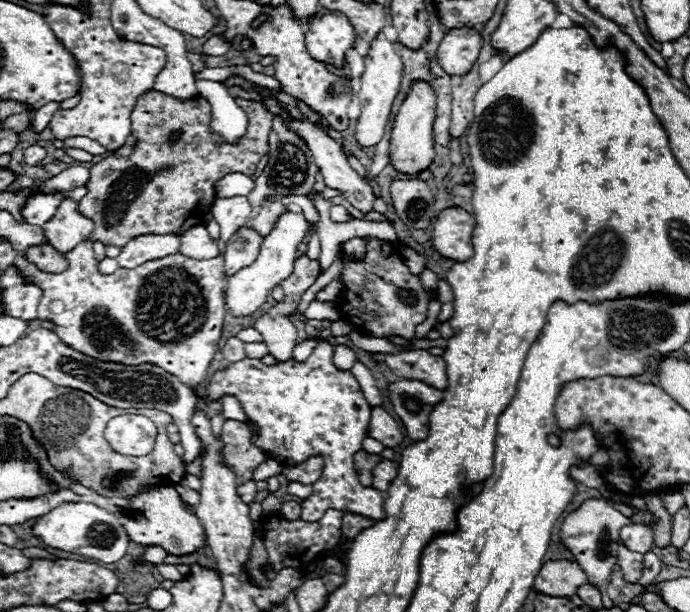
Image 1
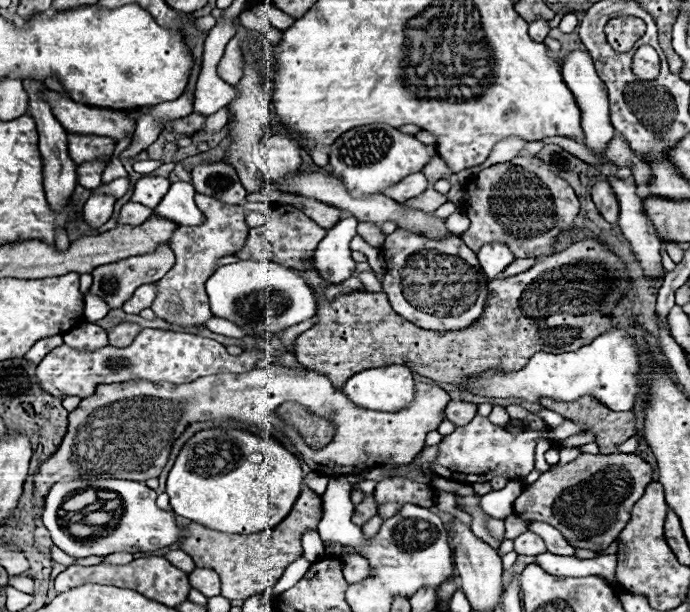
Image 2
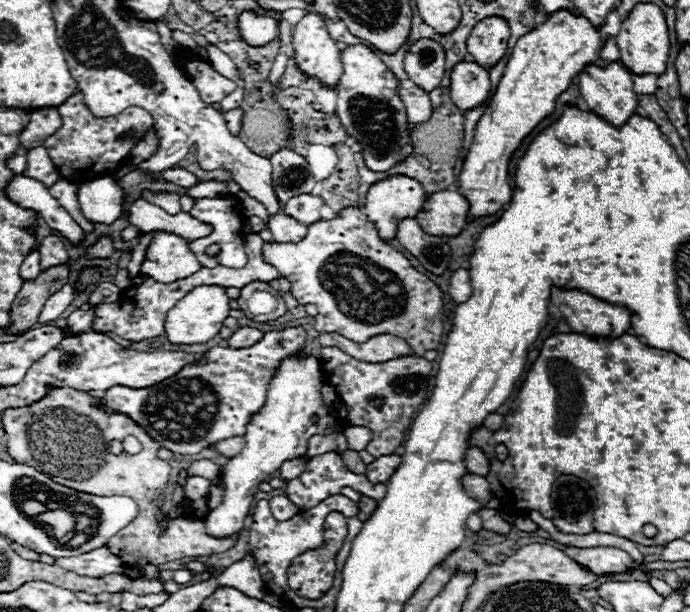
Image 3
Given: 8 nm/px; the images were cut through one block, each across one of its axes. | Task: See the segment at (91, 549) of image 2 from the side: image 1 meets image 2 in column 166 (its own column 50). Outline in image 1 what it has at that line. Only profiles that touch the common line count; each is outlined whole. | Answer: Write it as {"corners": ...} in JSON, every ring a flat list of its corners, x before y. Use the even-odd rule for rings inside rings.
{"corners":[[64,502,64,504,60,504,58,508,50,510,46,516,42,516,36,522,36,526,32,528,32,532,44,544,48,544,52,548,80,554,80,556,88,556,88,558,94,558,94,560,106,562,106,564,114,564,116,560,120,560,126,554,128,544,130,544,118,518,104,512,100,506,88,504,88,502]]}

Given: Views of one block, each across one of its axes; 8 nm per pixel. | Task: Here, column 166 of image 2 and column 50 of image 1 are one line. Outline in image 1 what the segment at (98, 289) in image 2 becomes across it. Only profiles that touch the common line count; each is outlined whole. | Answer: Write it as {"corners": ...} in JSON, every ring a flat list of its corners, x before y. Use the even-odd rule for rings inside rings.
{"corners":[[42,244,28,248,26,256,38,268,48,272,62,272,66,268,64,256,57,252,50,244]]}

